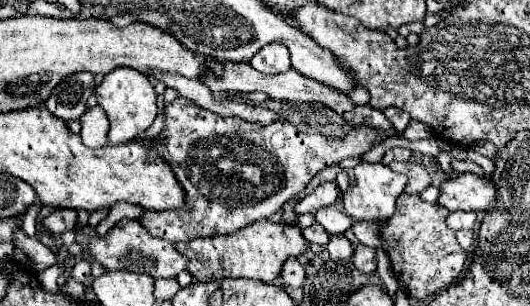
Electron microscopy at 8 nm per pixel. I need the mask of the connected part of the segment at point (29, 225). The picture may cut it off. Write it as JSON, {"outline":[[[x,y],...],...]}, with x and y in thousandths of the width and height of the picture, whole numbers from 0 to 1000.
{"outline":[[[68,657],[55,676],[42,719],[40,745],[49,768],[66,775],[68,768],[68,716],[77,690],[77,663]]]}

